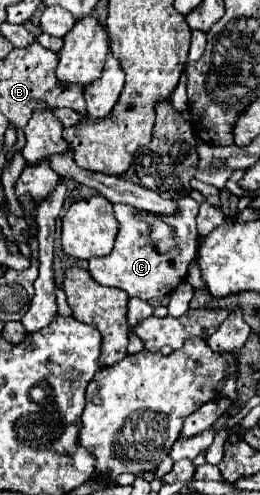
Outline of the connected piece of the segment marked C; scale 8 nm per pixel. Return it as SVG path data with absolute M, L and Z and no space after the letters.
M182 196L176 200L176 212L174 214L160 214L162 221L175 231L176 246L168 252L158 252L154 244L150 242L150 226L146 220L138 218L142 210L130 206L130 204L114 204L116 220L120 222L120 232L114 244L114 250L104 258L90 258L88 260L88 272L92 278L102 286L112 286L124 290L128 296L136 296L140 300L152 300L170 294L186 276L190 262L196 256L198 248L198 232L196 232L196 214L198 214L198 202L194 202L190 196Z

